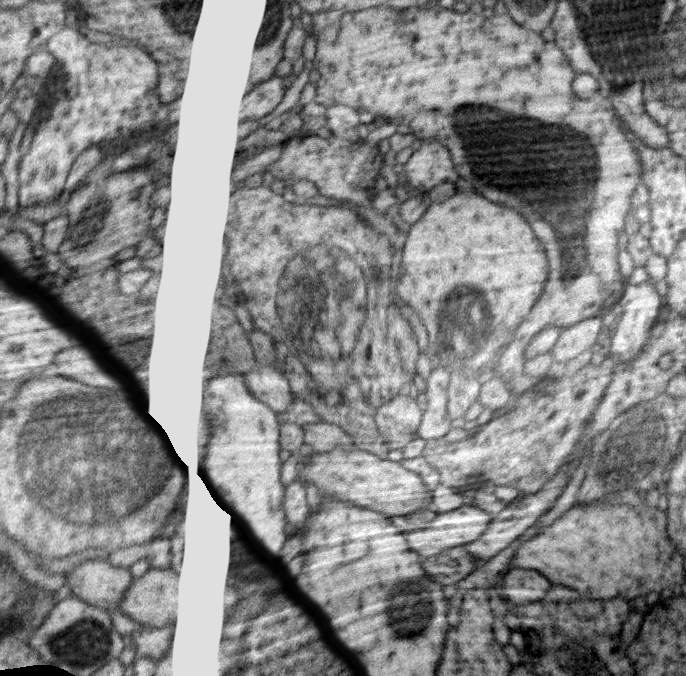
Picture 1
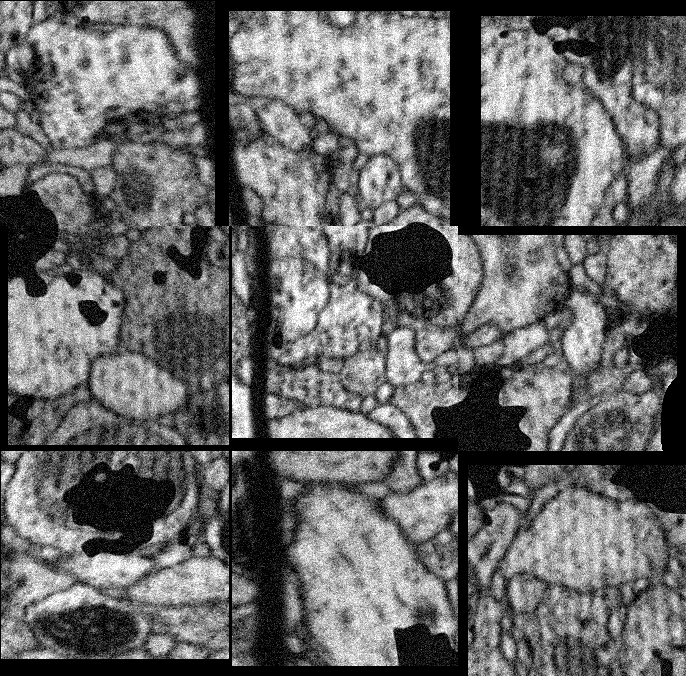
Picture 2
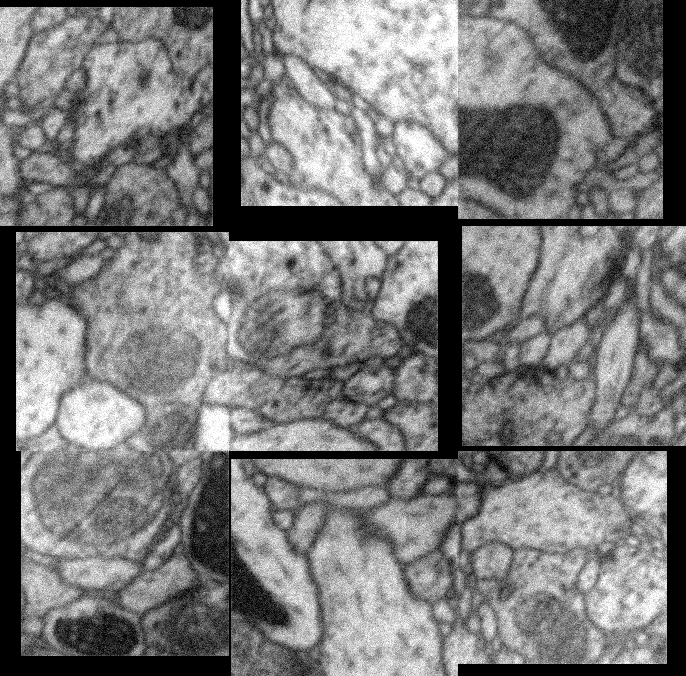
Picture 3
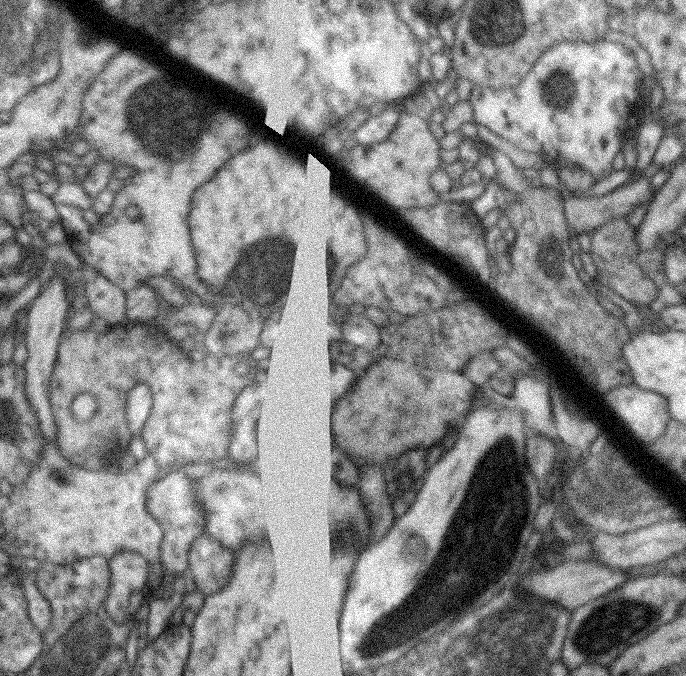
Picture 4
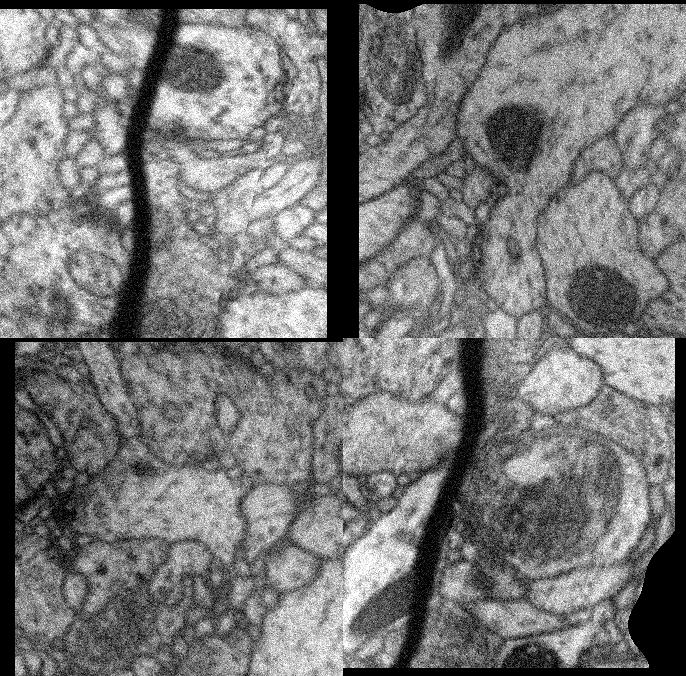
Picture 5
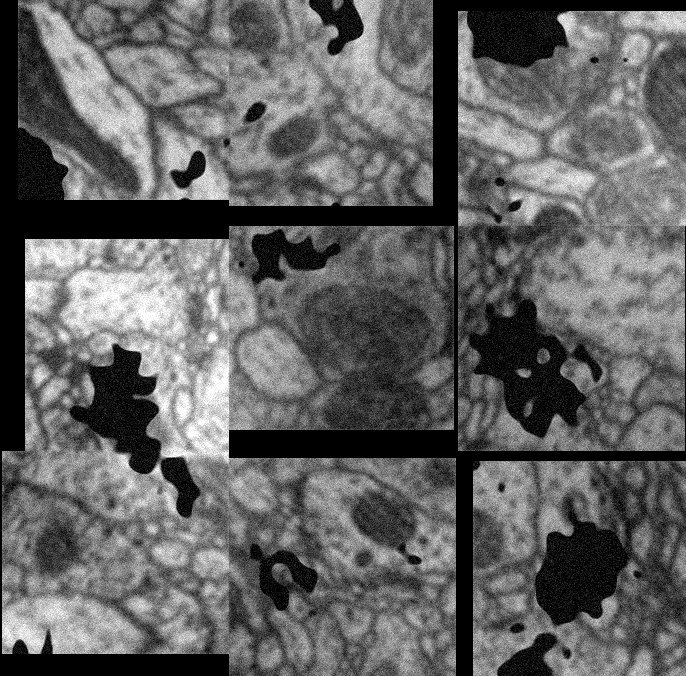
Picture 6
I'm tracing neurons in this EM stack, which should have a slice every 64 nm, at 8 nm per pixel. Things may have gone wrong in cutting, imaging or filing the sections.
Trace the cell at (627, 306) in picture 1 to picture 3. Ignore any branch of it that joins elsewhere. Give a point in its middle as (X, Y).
(615, 354)

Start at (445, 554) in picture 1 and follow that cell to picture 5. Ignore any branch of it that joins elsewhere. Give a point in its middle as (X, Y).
(288, 568)

